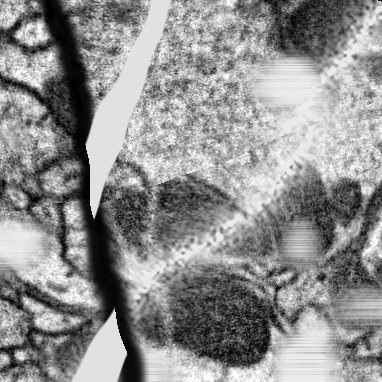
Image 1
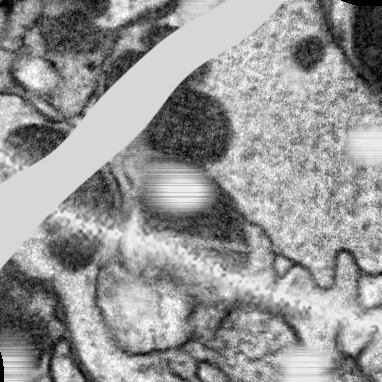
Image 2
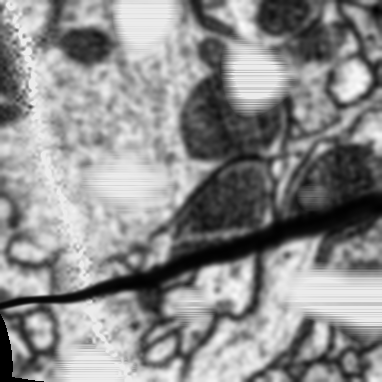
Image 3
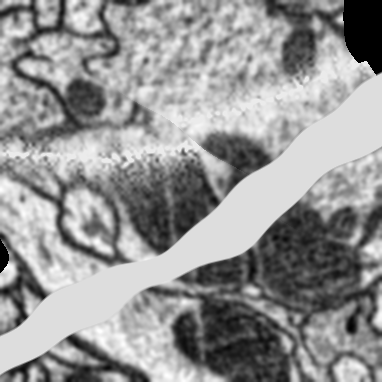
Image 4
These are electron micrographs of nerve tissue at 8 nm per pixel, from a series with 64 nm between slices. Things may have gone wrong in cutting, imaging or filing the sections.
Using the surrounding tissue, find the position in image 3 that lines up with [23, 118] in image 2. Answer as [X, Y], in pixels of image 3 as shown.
[361, 137]

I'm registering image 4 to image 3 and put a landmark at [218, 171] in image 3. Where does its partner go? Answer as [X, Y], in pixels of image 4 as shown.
[219, 194]

